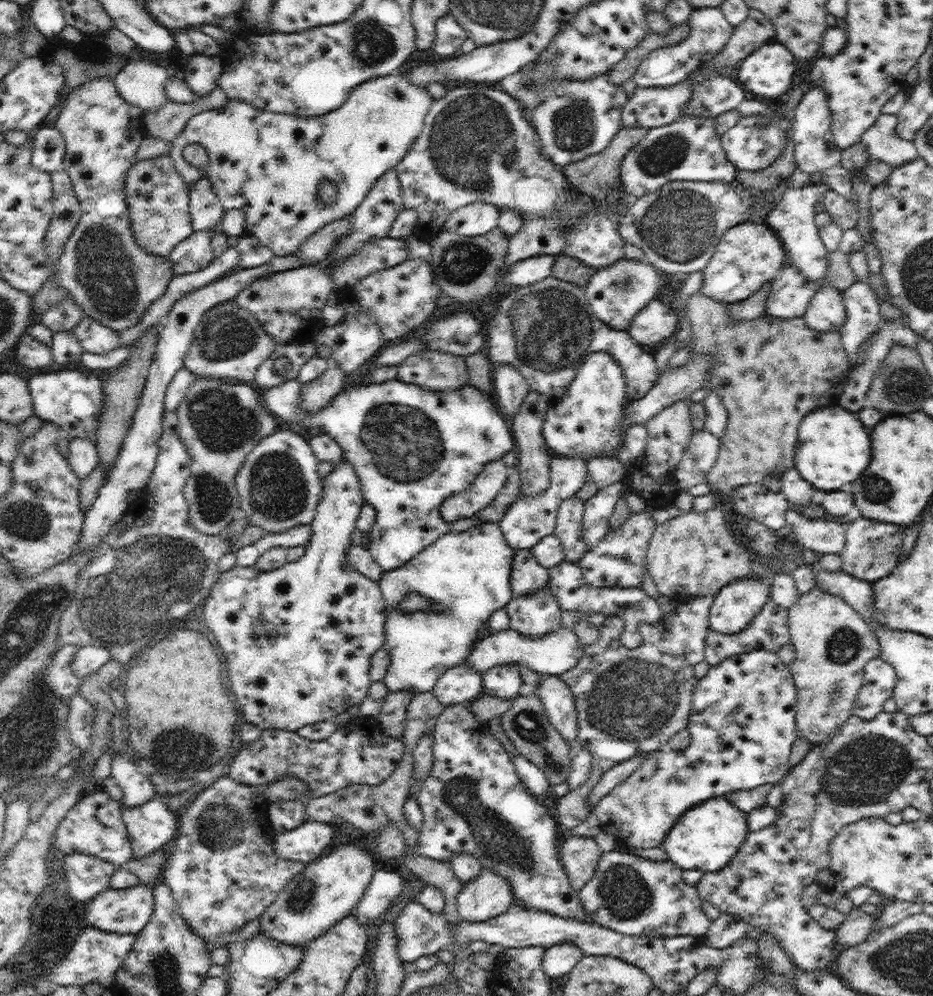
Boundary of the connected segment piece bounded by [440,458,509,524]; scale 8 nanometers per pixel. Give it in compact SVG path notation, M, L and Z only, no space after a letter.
M492 459L486 468L470 483L465 491L452 493L440 505L440 516L444 522L456 522L462 518L476 515L480 509L485 509L504 487L509 468L500 459Z

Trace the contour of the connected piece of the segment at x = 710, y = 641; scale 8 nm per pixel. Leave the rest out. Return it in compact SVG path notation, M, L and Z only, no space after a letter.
M770 598L762 606L762 611L754 618L750 625L738 634L722 634L711 630L706 636L705 660L711 665L718 664L726 658L736 654L746 654L754 650L766 650L778 653L782 646L790 643L791 637L788 627L788 612L784 607L776 604Z

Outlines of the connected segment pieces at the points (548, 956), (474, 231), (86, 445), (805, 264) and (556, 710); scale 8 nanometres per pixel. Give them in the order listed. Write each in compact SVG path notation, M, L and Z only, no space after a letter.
M562 941L545 949L542 967L546 975L556 980L564 974L568 975L584 955L582 949L572 941Z
M488 202L464 206L452 213L445 224L445 230L464 236L478 236L496 228L500 210Z
M71 437L68 463L80 480L86 478L100 462L95 441L82 437Z
M822 180L818 183L808 182L806 186L799 188L786 187L778 204L764 217L764 222L782 241L788 257L787 262L796 266L807 280L814 281L820 286L826 284L828 250L820 238L819 228L815 223L815 206L824 199L824 194L828 190L831 188Z
M555 675L543 676L538 687L538 697L544 705L552 726L558 730L568 742L570 750L576 752L578 736L578 715L575 698L570 688Z

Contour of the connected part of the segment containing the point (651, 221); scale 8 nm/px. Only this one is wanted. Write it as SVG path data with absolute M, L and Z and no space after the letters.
M736 181L668 182L655 192L633 199L626 214L616 218L618 230L624 244L639 246L648 261L668 277L703 272L722 235L754 214L756 195Z

